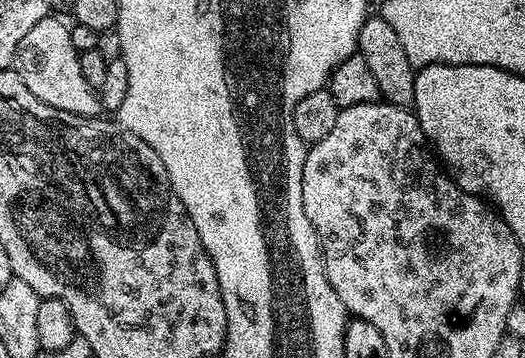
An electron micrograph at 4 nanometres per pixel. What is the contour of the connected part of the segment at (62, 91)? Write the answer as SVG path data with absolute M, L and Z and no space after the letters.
M45 16L32 26L32 30L28 30L28 34L24 34L24 42L20 42L16 57L17 74L24 86L40 98L40 102L48 102L48 106L56 106L56 110L64 110L68 114L98 116L98 94L92 86L88 86L80 71L80 53L72 46L70 29L54 19L58 18Z

